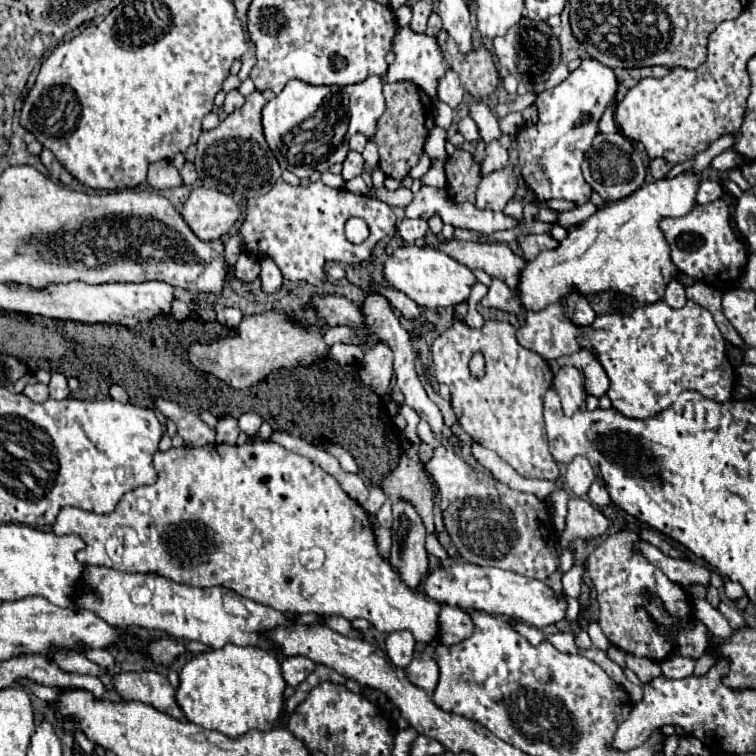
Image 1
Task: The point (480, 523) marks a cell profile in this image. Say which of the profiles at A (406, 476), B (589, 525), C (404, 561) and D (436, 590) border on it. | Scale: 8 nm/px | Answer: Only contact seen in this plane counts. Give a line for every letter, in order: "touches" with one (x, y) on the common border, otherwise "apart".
A: touches (434, 488)
B: touches (557, 544)
C: apart
D: touches (503, 569)

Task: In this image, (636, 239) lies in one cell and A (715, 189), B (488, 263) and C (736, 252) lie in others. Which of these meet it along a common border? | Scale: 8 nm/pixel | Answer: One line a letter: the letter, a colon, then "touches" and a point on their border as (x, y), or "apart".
A: touches (696, 192)
B: touches (518, 277)
C: touches (666, 238)

